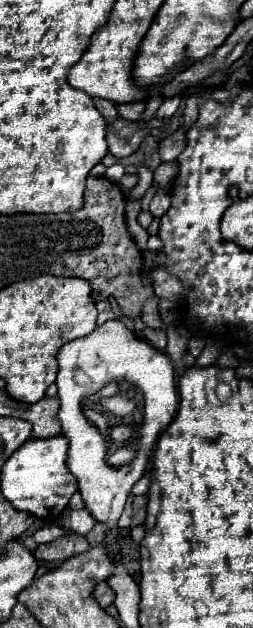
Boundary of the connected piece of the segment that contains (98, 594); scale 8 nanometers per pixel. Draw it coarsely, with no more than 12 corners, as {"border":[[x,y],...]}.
{"border":[[101,583],[95,587],[95,599],[101,607],[113,605],[115,591]]}

